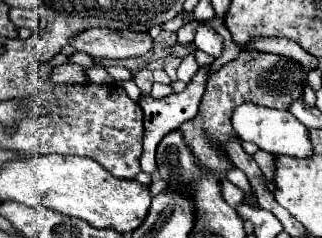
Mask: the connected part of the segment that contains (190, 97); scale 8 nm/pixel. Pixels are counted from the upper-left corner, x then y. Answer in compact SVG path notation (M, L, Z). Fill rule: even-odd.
M200 68L198 74L192 78L192 82L186 86L186 90L180 92L180 94L170 94L168 98L162 98L162 100L156 100L152 96L140 96L138 104L144 108L144 128L146 128L146 134L144 134L144 154L142 154L142 172L146 172L146 174L156 172L154 154L156 154L156 146L162 140L162 136L166 136L170 130L182 126L184 122L192 120L198 114L198 106L200 106L202 94L204 94L206 78L208 78L206 72L208 72L208 68Z

